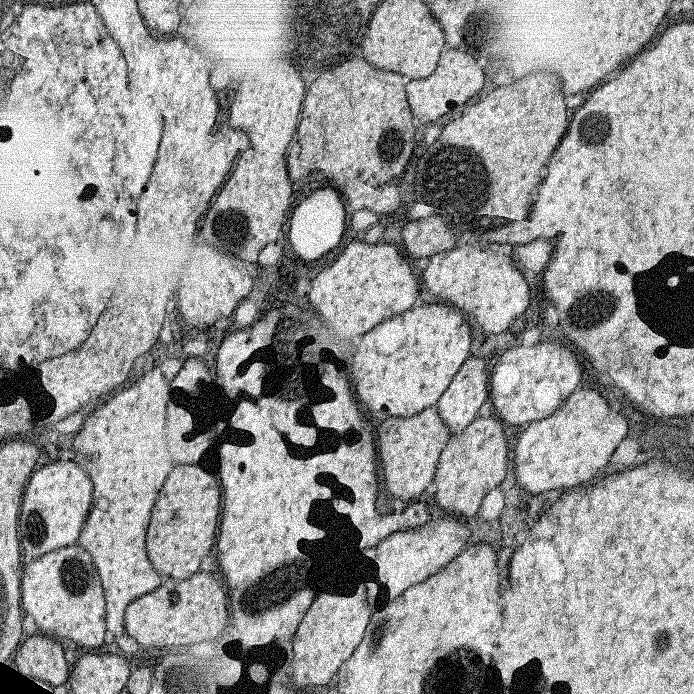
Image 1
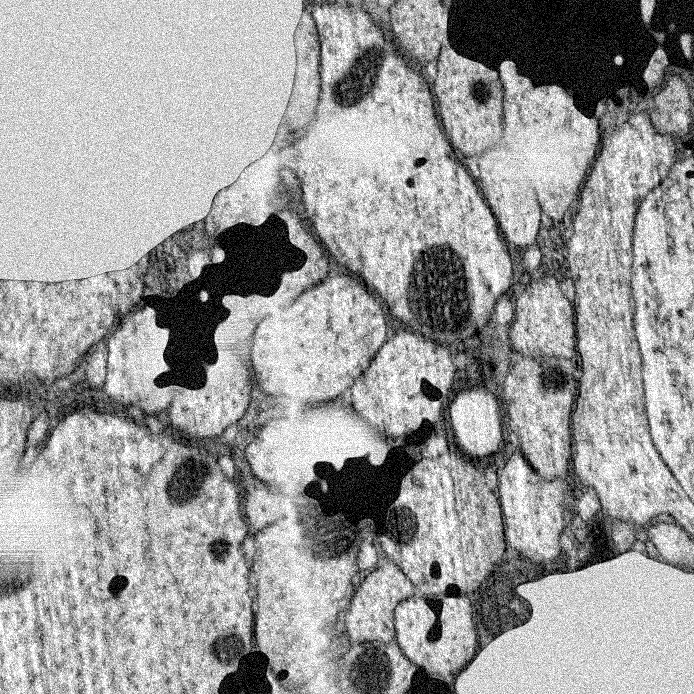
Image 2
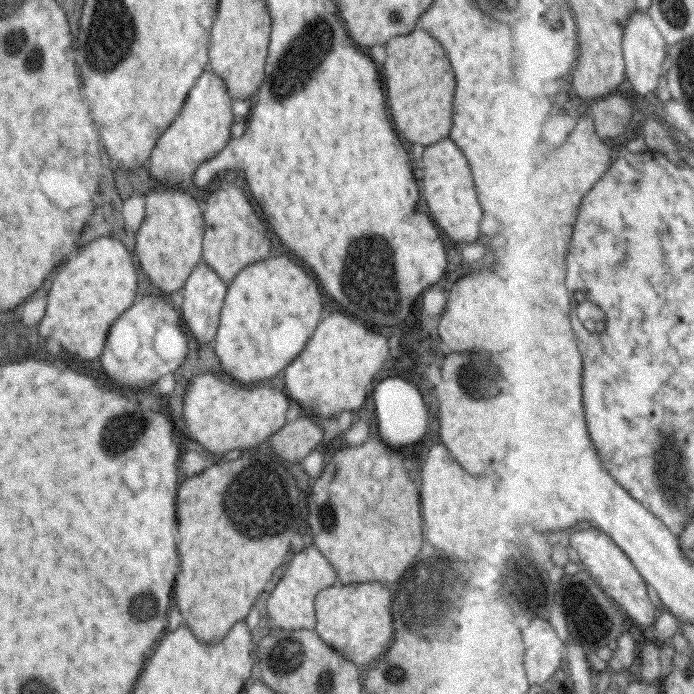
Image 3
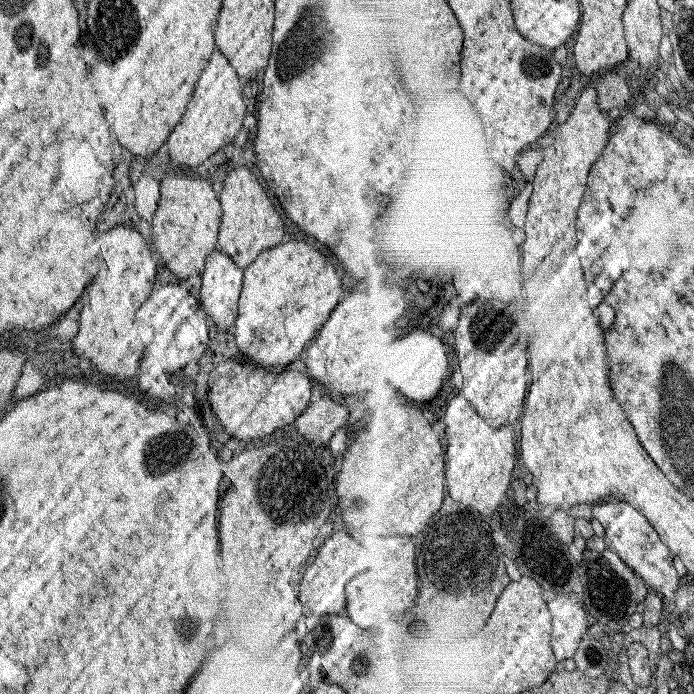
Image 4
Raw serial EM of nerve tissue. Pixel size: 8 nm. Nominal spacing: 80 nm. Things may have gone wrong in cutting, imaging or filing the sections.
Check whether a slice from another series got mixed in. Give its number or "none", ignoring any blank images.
none

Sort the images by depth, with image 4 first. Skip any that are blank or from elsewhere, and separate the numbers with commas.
4, 3, 1, 2

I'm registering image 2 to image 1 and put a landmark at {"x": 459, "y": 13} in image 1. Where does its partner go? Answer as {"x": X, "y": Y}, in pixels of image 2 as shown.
{"x": 397, "y": 670}

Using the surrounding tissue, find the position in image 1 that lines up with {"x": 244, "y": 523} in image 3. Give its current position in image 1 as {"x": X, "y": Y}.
{"x": 468, "y": 173}

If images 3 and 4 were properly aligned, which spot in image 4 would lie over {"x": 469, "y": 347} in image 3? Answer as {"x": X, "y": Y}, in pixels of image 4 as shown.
{"x": 484, "y": 305}

